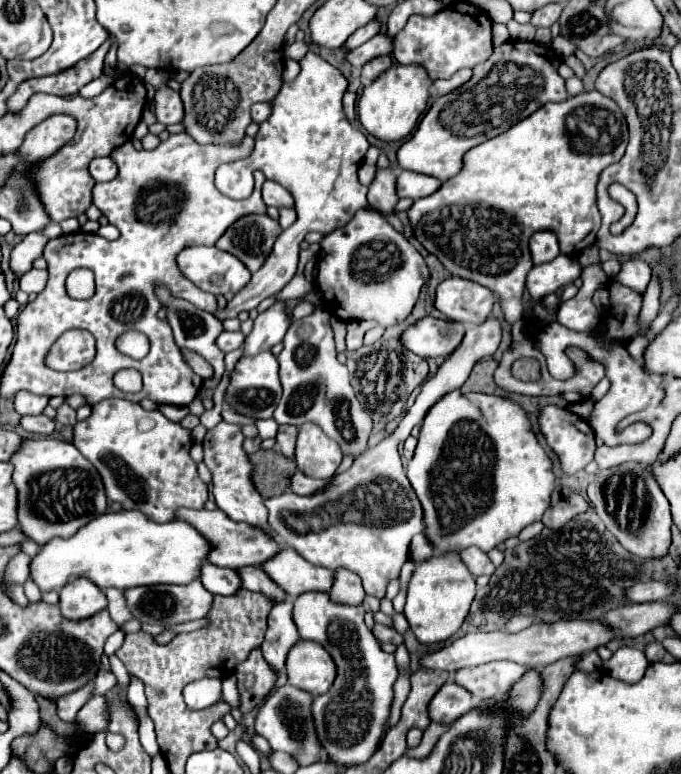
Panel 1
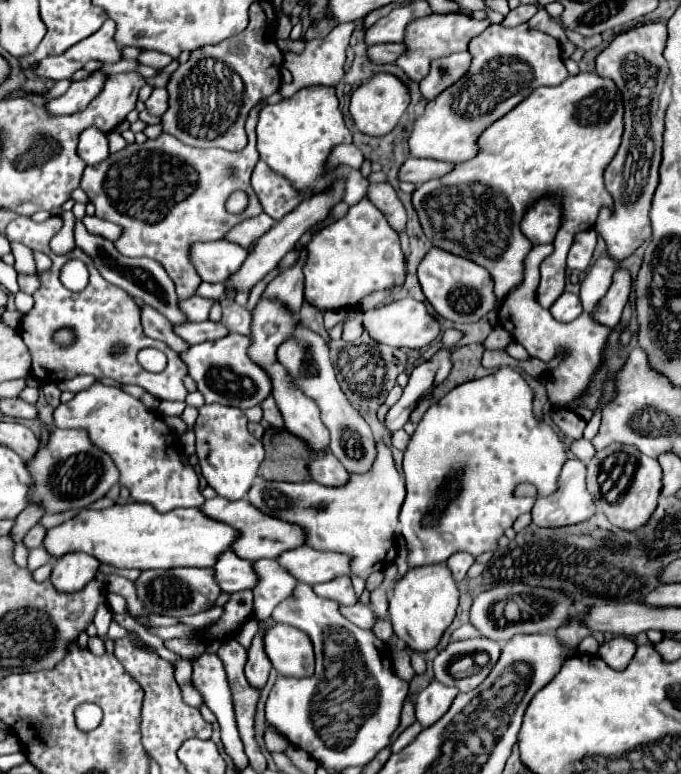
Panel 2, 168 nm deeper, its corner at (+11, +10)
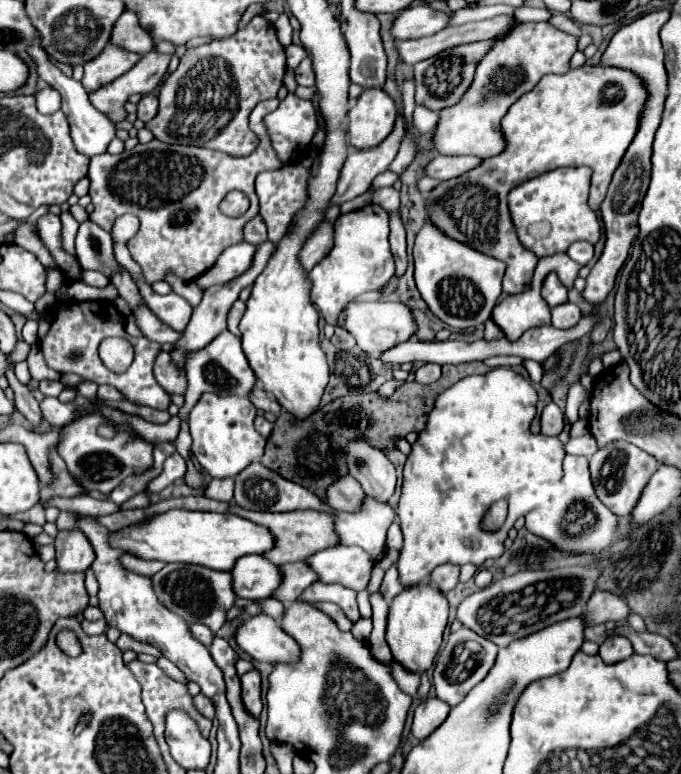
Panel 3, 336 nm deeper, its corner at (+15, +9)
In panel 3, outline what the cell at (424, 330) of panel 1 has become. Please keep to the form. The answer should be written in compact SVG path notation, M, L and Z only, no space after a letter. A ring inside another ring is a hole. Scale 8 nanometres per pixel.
M392 300L348 304L344 328L356 338L358 346L366 354L382 354L388 348L394 348L394 346L398 346L398 344L402 344L418 334L418 324L412 316L412 310L406 304L392 302Z

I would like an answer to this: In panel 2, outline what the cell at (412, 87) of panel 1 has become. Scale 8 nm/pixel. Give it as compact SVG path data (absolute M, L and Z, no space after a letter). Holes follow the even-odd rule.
M376 73L366 85L358 87L352 93L350 113L352 113L352 119L360 133L372 135L372 137L382 137L396 127L396 123L404 115L408 103L410 103L410 93L408 93L408 87L400 79L396 79L390 73Z

